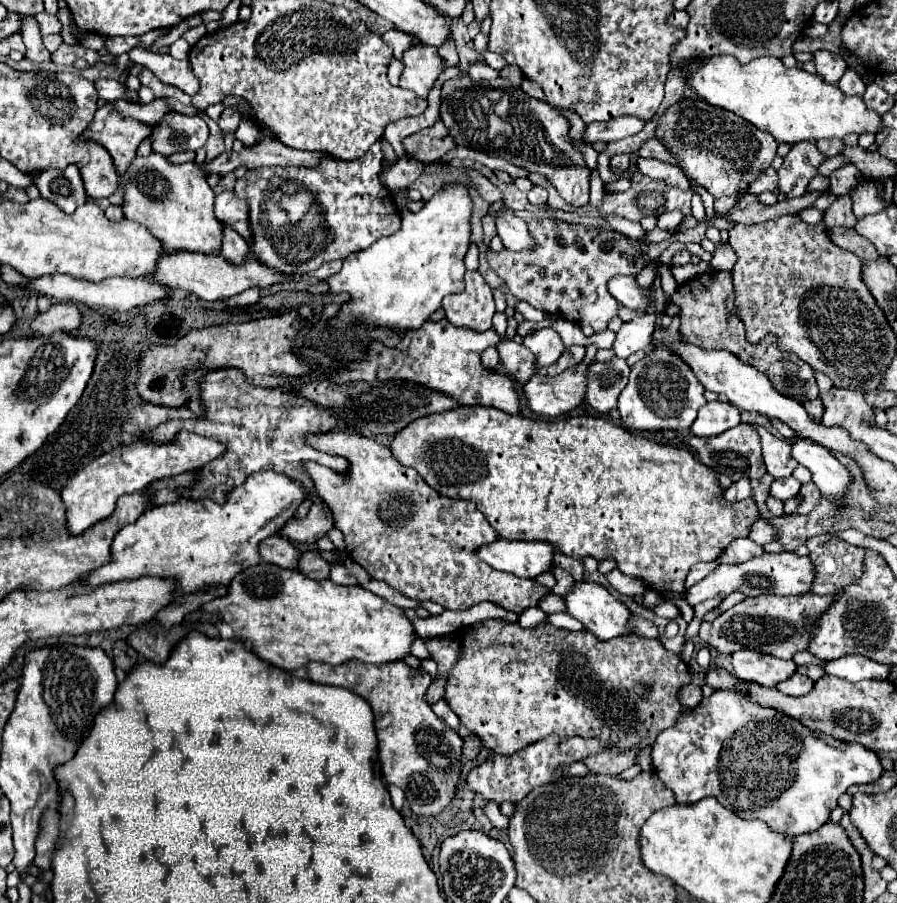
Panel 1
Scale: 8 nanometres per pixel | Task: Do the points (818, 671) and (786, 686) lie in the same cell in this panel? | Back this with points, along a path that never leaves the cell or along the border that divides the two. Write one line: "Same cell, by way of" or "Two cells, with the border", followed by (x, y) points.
Two cells, with the border (796, 672), (801, 673), (806, 677), (809, 677), (814, 682)

